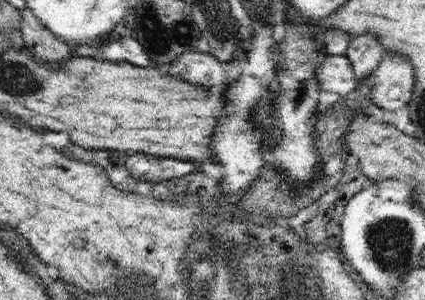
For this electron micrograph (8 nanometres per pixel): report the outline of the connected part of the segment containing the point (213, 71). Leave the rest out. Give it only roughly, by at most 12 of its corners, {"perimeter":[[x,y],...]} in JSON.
{"perimeter":[[190,51],[170,65],[170,75],[210,89],[227,82],[223,62]]}

